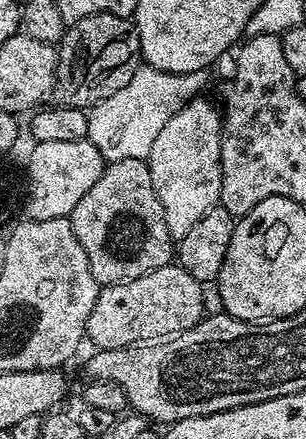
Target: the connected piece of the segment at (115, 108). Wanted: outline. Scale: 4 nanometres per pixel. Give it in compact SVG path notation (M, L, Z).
M148 65L138 67L135 77L131 77L131 81L127 81L119 93L111 93L111 97L88 108L89 140L109 163L124 159L148 160L151 145L155 145L155 137L159 137L163 125L167 125L167 121L171 121L173 114L183 109L183 105L204 92L201 90L209 83L207 76L205 71L172 75Z

